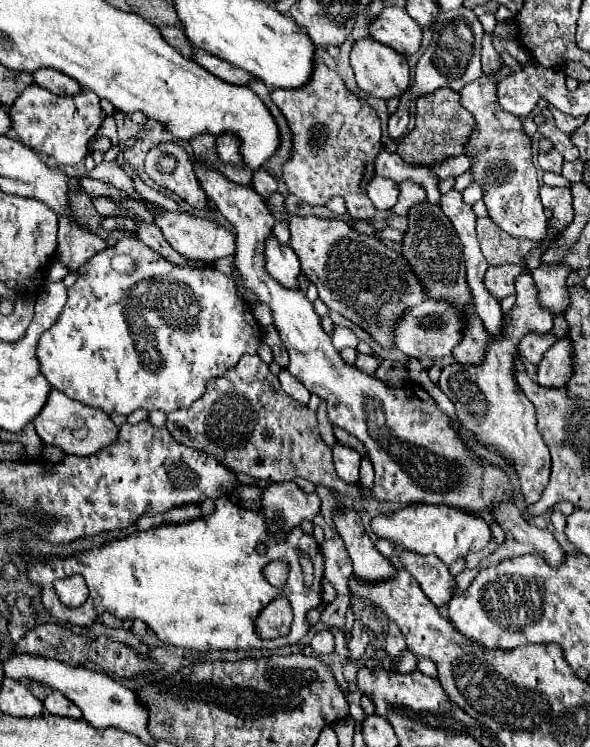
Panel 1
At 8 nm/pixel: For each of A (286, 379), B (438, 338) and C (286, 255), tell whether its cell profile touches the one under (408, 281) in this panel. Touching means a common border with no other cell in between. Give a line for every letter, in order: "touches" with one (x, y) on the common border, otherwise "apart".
A: apart
B: touches (398, 317)
C: touches (297, 256)

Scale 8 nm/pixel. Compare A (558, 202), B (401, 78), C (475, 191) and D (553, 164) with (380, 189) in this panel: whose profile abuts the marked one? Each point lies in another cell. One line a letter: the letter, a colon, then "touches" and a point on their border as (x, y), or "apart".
A: apart
B: apart
C: apart
D: apart

